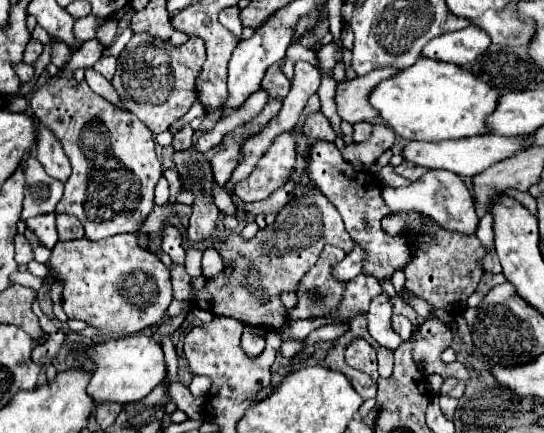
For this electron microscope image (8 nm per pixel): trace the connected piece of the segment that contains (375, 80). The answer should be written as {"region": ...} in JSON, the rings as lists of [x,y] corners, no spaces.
{"region":[[[381,68],[381,70],[373,70],[371,74],[353,78],[353,80],[339,82],[335,90],[335,106],[337,106],[337,114],[341,116],[341,120],[349,124],[357,124],[363,120],[373,122],[373,118],[377,118],[377,112],[369,104],[371,88],[375,88],[381,80],[397,72],[399,70],[395,68]]]}

